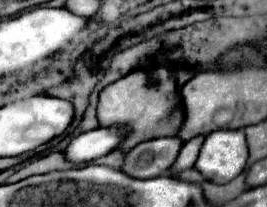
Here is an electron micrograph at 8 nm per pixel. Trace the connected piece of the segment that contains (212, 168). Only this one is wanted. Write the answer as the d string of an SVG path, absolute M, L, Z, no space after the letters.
M216 130L204 140L196 168L214 184L234 180L248 160L248 144L244 130Z

